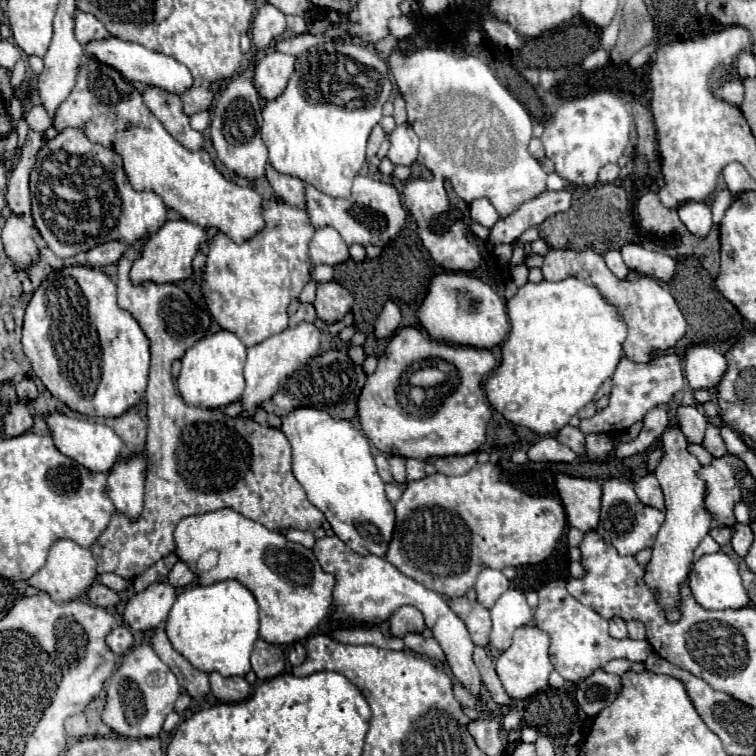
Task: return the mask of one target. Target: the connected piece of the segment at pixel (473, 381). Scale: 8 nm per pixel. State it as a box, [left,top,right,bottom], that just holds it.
[358,328,498,460]

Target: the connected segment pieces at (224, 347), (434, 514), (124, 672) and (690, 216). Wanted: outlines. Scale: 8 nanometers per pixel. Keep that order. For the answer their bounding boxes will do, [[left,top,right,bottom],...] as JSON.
[[178,330,246,408],[384,462,566,598],[102,644,180,738],[678,200,712,236]]

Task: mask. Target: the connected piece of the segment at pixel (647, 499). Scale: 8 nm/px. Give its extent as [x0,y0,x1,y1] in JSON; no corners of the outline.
[634,474,664,510]

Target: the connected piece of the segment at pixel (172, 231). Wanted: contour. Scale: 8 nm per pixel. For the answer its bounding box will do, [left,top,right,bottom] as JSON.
[130,220,206,284]

